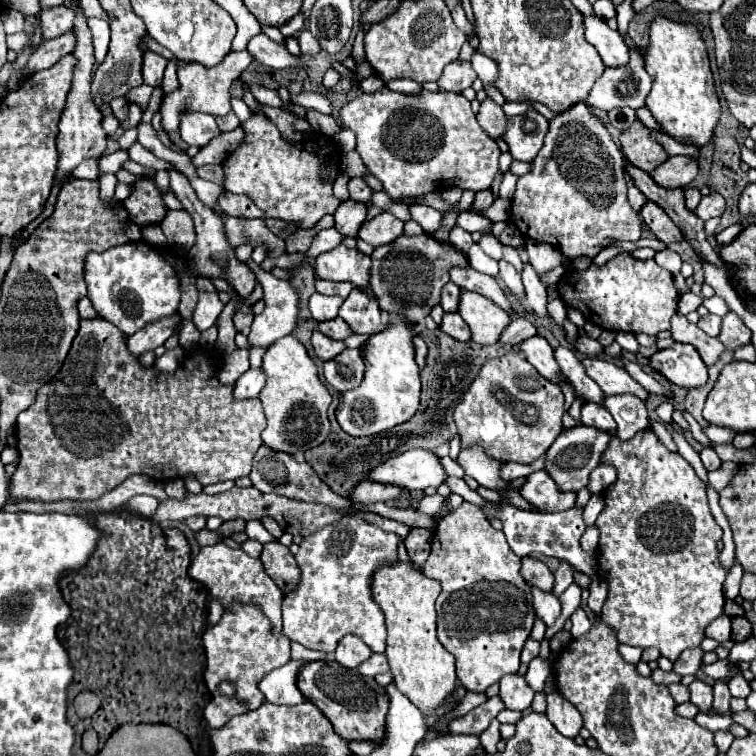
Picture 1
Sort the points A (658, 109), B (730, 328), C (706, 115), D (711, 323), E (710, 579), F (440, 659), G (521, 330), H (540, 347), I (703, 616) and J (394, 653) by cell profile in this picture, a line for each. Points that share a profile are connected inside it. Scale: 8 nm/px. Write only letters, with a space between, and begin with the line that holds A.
A C
B
D
E I
F J
G
H

